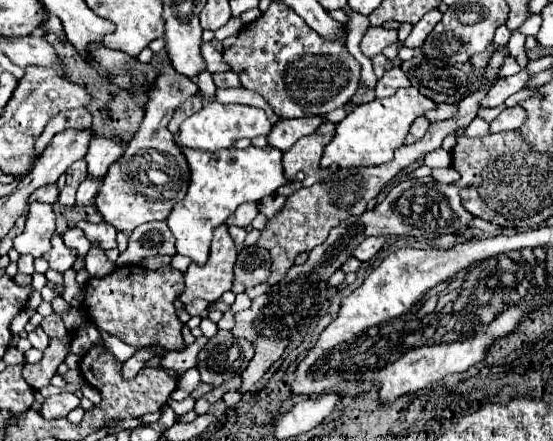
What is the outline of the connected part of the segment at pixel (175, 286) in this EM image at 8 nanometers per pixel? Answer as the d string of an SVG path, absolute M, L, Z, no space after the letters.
M170 264L160 268L160 270L140 270L138 266L128 266L128 276L122 276L122 268L116 268L112 274L104 276L104 278L90 278L84 286L84 310L88 312L88 318L92 324L96 324L96 328L100 328L102 332L110 332L114 336L118 336L122 342L136 346L136 348L144 348L144 346L162 346L166 350L182 350L184 348L184 340L182 340L182 322L176 316L176 308L174 308L174 300L184 292L184 274L176 268L172 268Z

